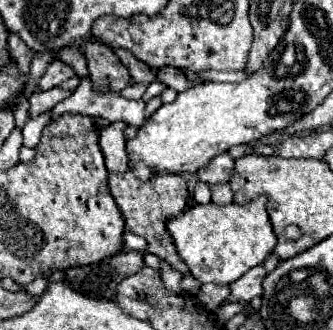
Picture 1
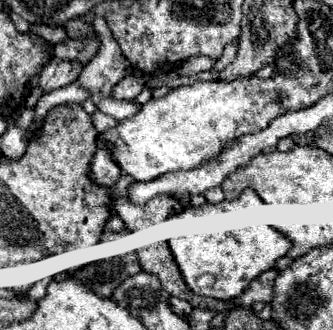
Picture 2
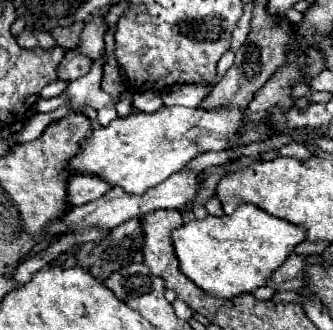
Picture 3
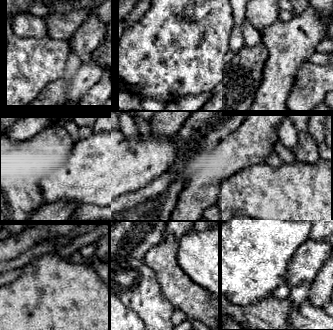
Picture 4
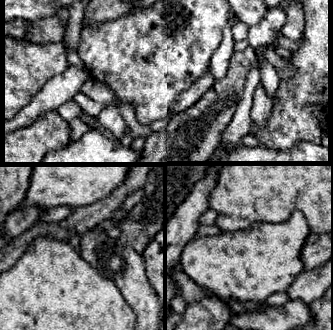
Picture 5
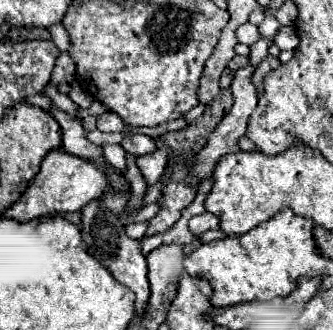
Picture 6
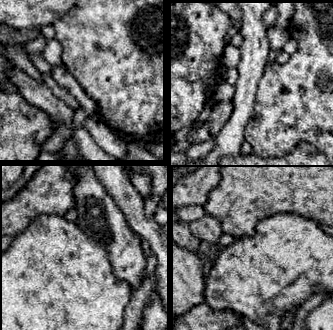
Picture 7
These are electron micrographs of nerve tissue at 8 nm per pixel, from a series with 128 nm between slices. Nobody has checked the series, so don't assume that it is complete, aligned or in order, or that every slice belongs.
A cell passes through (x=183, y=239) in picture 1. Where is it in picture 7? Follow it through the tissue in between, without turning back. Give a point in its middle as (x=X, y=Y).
(x=290, y=259)

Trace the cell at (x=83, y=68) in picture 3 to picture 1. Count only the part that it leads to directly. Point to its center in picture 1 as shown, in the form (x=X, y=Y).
(x=40, y=102)

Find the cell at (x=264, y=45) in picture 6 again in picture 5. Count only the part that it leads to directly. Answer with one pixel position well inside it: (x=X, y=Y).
(x=242, y=126)

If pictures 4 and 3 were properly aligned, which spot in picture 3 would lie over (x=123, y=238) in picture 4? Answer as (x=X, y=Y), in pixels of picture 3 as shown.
(x=127, y=236)

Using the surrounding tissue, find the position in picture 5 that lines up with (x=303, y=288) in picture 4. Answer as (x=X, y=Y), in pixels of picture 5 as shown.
(x=302, y=289)

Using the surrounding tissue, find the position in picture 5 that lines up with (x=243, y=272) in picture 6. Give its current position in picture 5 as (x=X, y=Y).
(x=241, y=272)

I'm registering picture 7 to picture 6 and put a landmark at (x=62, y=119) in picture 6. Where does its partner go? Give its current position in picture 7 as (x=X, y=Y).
(x=58, y=113)

